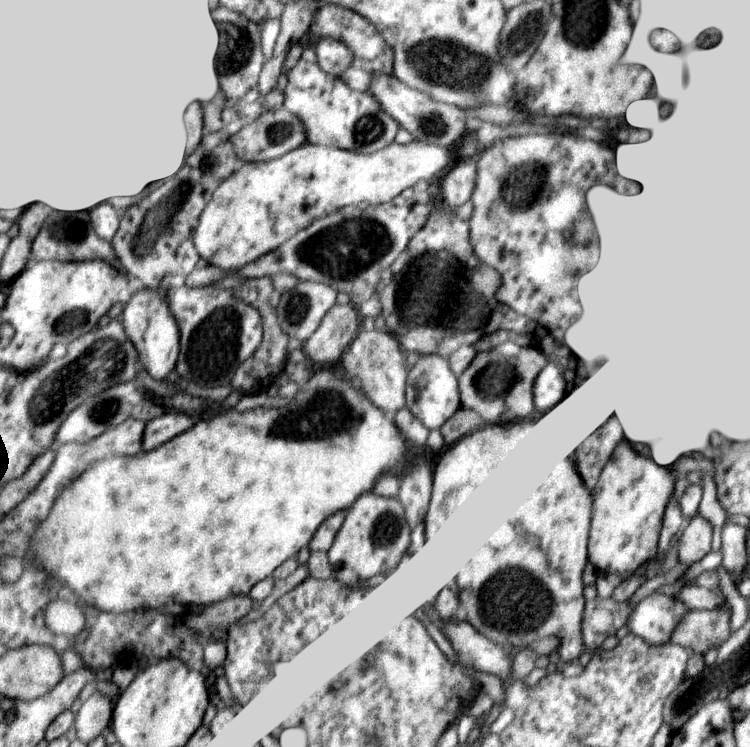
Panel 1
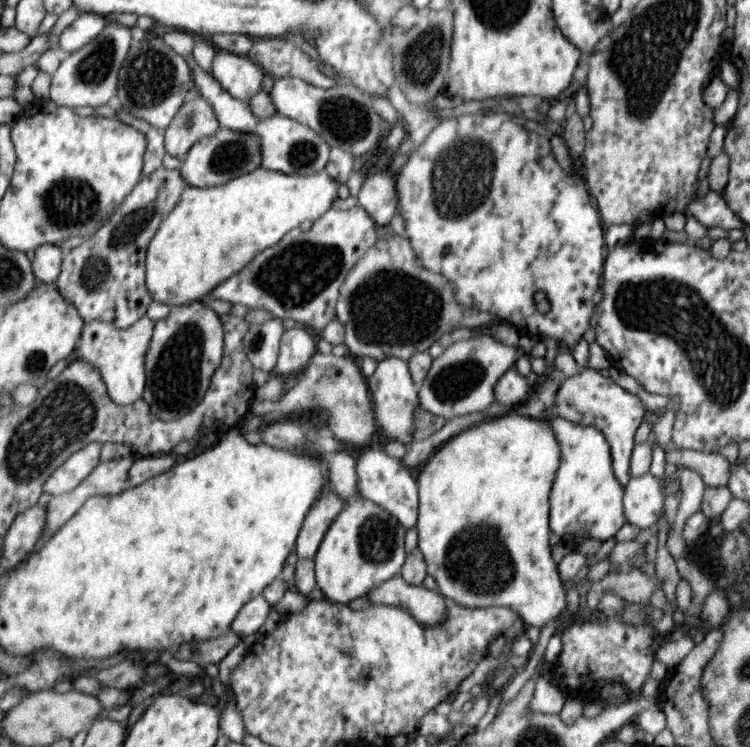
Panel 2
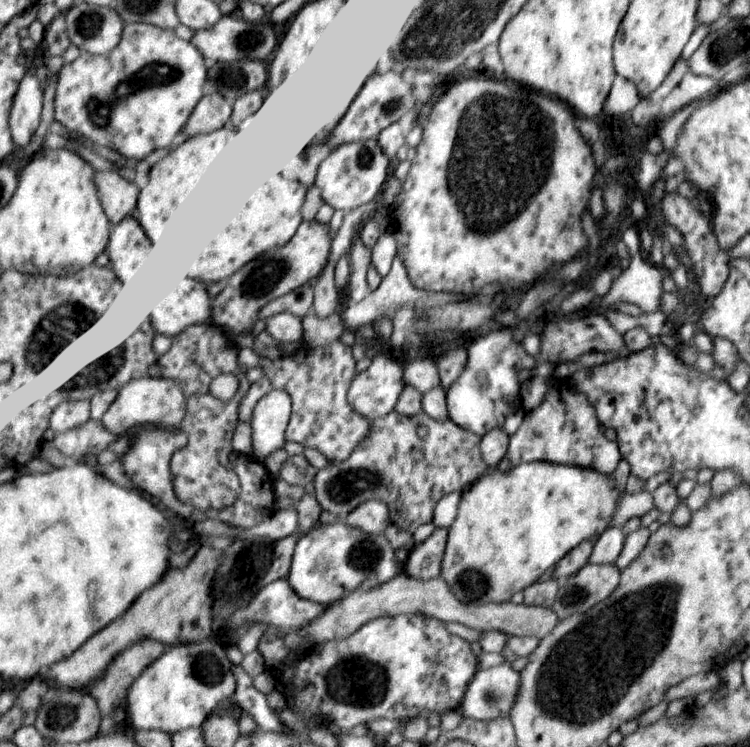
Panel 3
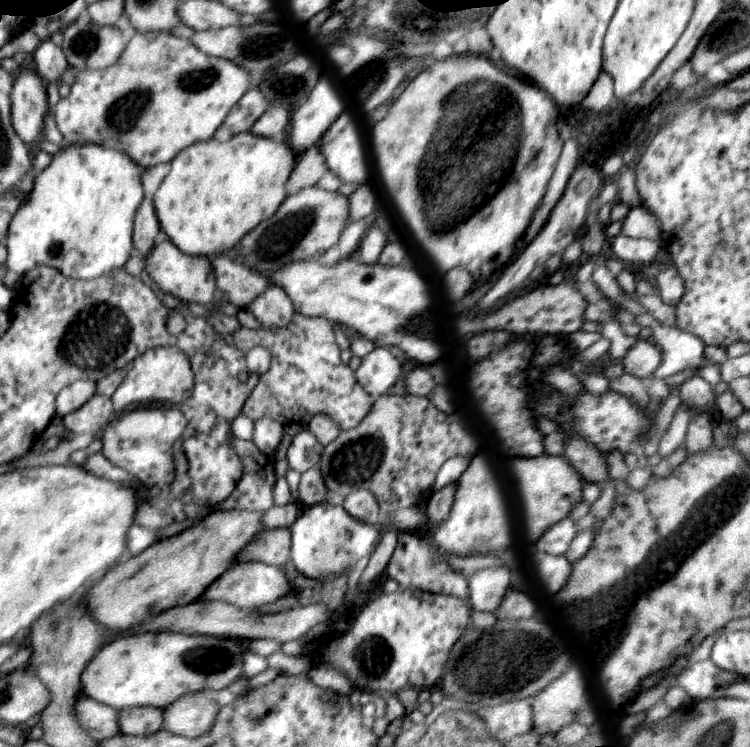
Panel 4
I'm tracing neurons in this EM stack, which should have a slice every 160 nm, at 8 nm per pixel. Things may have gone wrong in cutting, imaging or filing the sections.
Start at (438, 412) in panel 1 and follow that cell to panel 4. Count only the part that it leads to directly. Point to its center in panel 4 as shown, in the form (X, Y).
(379, 371)

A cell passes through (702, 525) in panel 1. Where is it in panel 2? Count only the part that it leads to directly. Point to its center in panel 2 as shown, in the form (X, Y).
(642, 500)

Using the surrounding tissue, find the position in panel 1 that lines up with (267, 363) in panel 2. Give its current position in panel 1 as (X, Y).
(304, 336)

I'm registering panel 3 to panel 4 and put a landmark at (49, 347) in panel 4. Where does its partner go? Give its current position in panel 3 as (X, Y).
(25, 345)

